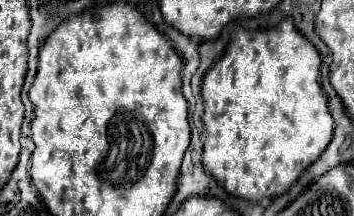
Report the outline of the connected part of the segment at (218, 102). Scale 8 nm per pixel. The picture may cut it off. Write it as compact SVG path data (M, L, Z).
M291 16L271 30L235 28L225 54L205 74L201 96L205 102L203 124L207 140L203 146L205 170L233 196L247 200L273 198L291 188L291 184L319 158L333 138L333 118L327 98L319 84L321 56L317 48L295 30Z

